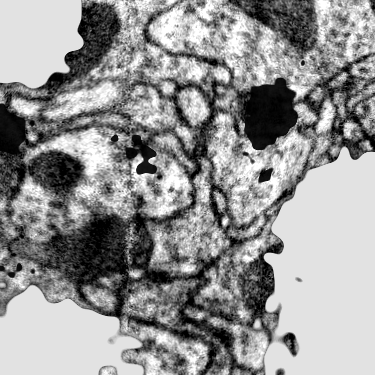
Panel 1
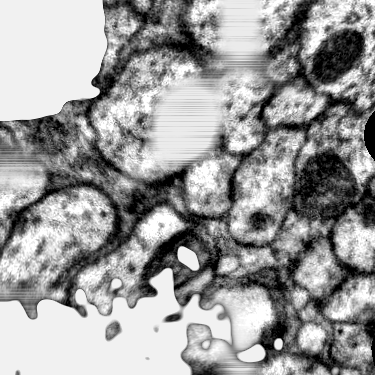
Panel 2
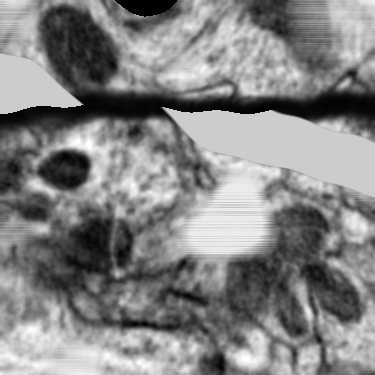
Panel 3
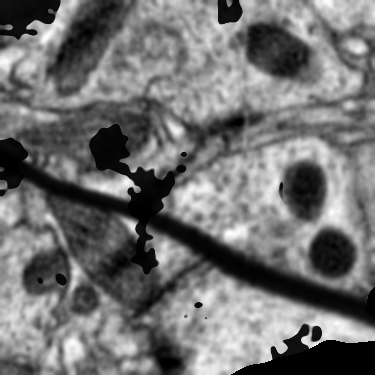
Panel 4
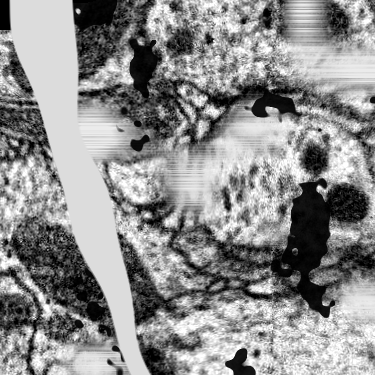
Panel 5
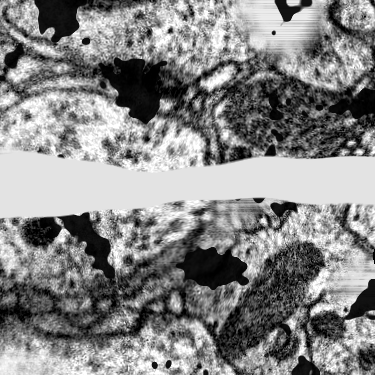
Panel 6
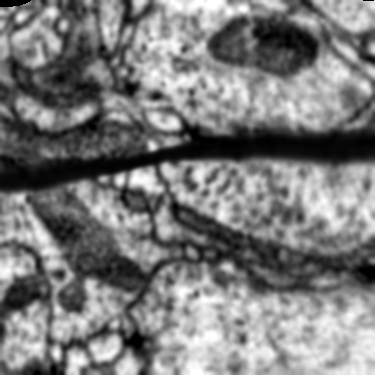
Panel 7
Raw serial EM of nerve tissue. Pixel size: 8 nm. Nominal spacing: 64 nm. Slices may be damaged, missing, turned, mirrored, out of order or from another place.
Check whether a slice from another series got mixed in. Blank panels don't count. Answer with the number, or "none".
2

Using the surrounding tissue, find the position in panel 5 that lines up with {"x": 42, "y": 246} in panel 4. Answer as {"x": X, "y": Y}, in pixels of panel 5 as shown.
{"x": 7, "y": 286}

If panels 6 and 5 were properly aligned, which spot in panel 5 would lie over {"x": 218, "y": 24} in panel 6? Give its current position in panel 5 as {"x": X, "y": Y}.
{"x": 195, "y": 53}

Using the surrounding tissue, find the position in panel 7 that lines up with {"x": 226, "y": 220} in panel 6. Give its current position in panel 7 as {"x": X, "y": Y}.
{"x": 159, "y": 195}

